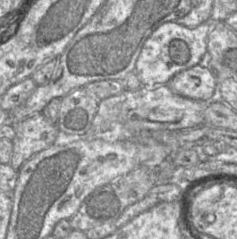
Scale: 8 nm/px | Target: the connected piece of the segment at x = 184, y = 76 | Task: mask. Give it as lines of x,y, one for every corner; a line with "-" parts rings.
207,61
175,74
167,86
177,95
210,102
217,98
217,79

